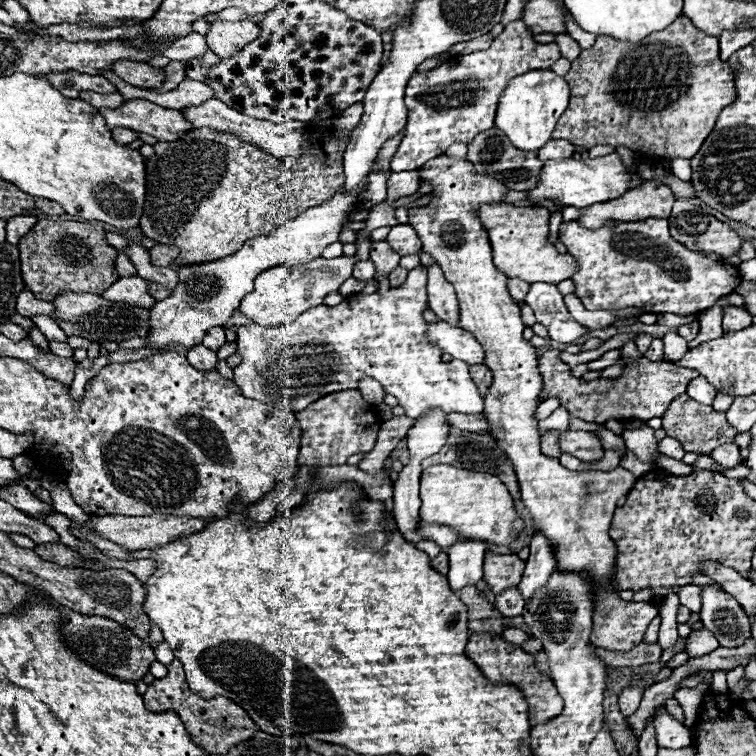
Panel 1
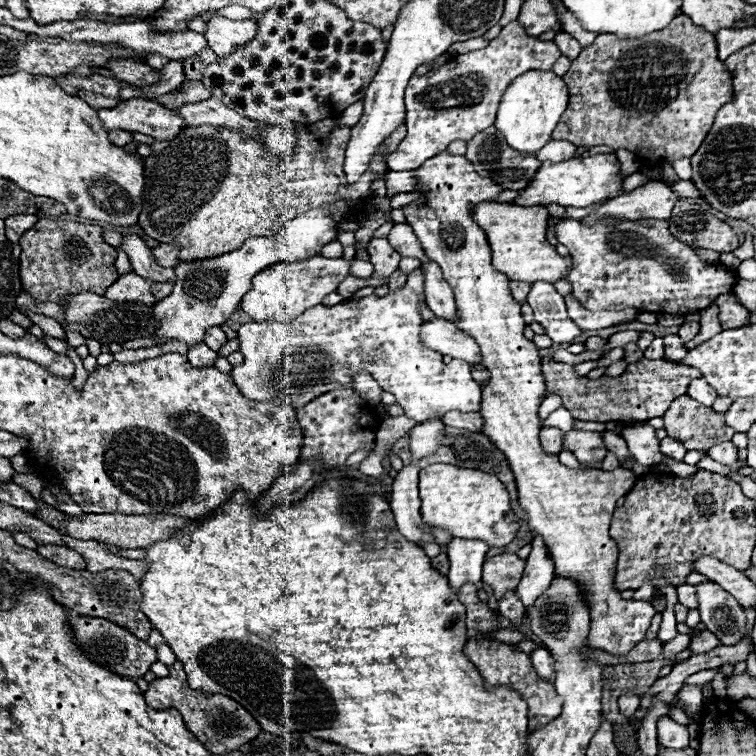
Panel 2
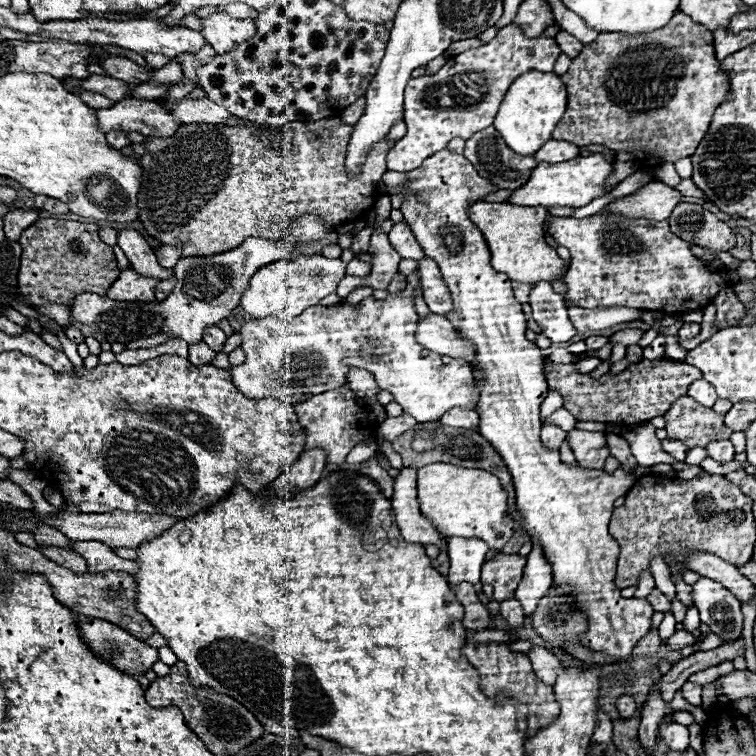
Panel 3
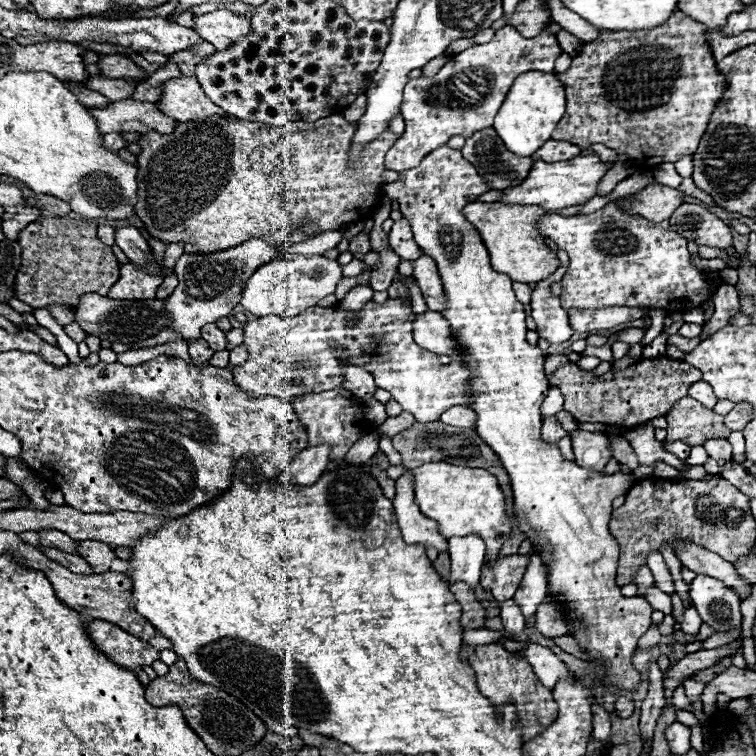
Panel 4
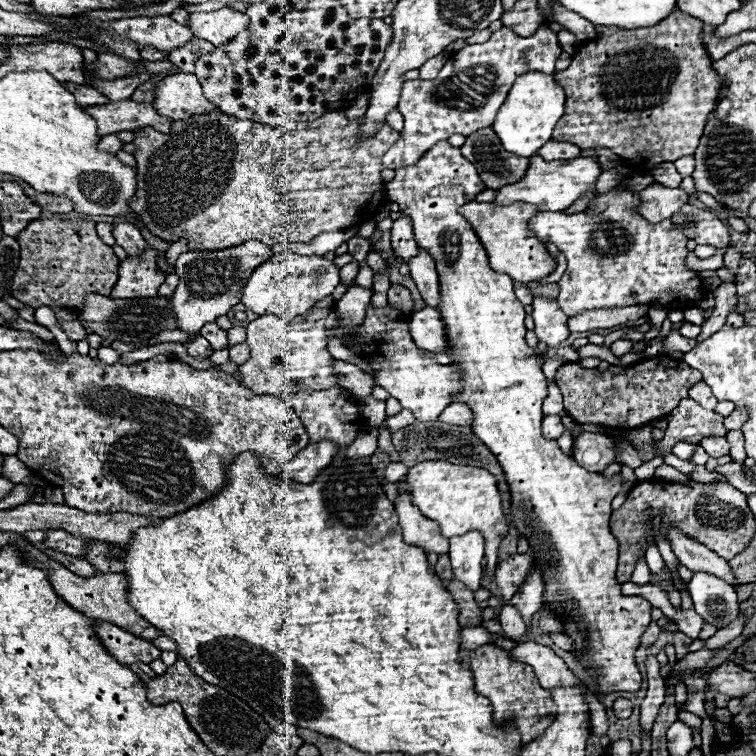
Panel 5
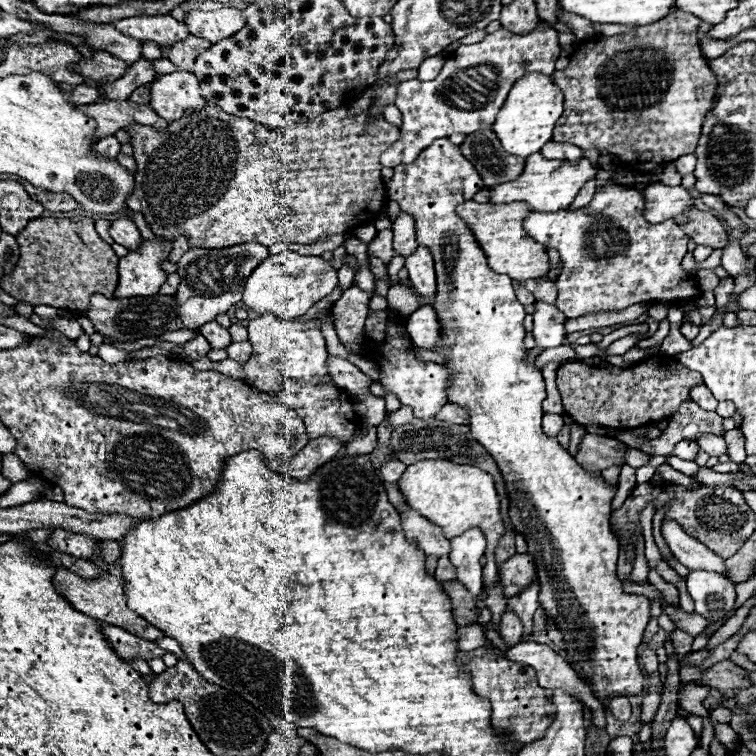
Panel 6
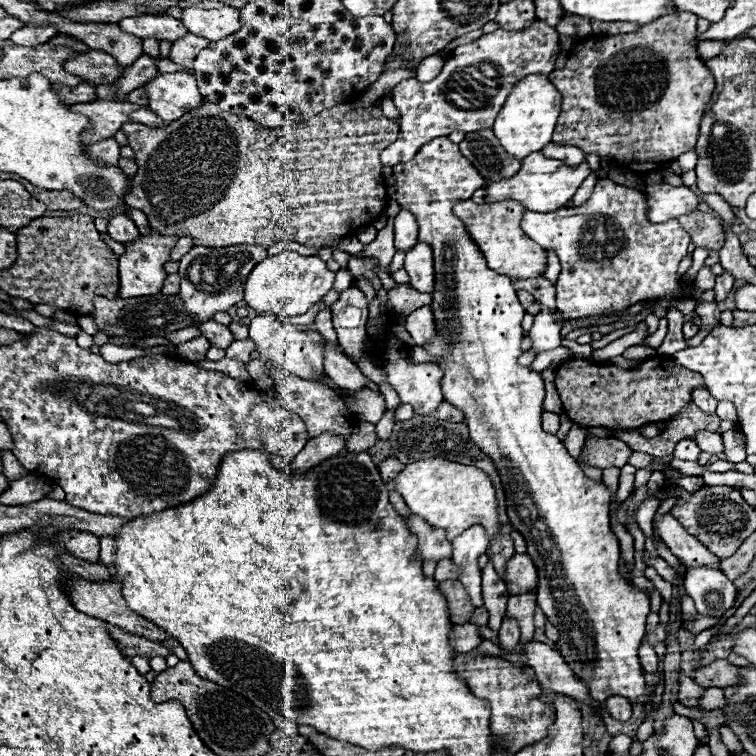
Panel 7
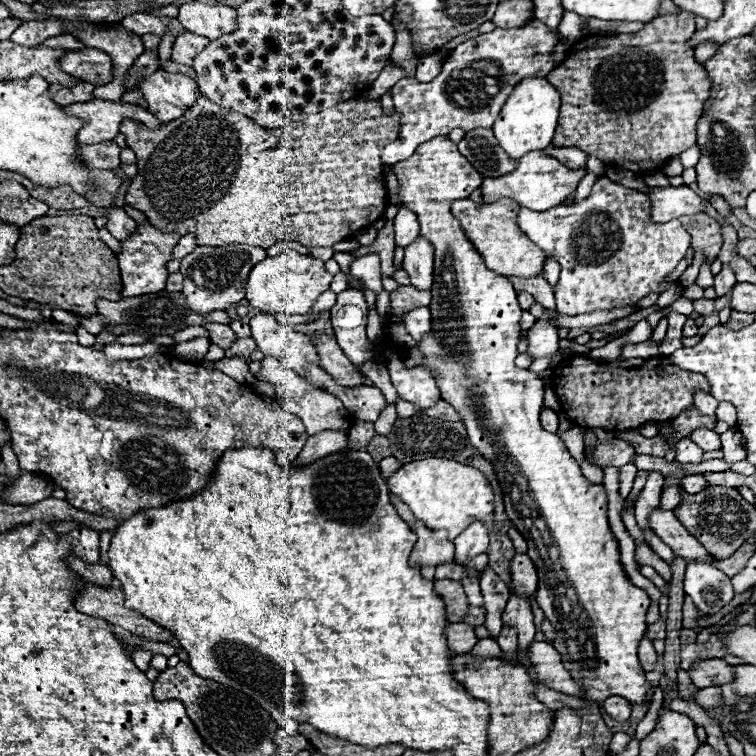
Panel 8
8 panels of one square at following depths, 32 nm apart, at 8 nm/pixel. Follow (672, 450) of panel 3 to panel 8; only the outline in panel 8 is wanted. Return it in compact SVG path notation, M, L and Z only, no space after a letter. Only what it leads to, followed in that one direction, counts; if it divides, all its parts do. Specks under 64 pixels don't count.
M682 438L678 444L676 444L676 460L678 462L684 462L684 464L700 464L702 462L702 454L704 450L698 448L696 444L692 444L692 440L686 440Z

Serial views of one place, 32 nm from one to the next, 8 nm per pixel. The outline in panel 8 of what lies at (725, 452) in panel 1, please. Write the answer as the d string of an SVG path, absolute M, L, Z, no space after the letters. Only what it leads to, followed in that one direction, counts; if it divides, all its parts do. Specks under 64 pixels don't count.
M696 428L696 432L692 432L692 436L686 436L686 438L692 440L692 442L696 442L700 448L704 448L704 452L720 450L720 436L714 430Z

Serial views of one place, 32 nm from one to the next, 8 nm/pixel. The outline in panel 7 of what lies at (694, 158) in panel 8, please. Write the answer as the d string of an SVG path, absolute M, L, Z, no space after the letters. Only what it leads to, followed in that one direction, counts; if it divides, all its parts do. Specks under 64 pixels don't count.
M692 150L692 152L684 152L684 154L678 158L678 164L680 164L682 172L686 172L686 170L692 170L692 168L696 166L696 162L698 162L696 150Z

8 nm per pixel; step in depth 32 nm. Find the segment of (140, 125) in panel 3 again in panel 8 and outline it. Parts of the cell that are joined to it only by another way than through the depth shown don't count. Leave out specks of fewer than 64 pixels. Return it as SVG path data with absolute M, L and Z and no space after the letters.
M90 100L90 102L78 102L72 106L62 106L62 110L68 116L76 116L84 120L82 128L76 134L76 140L80 144L100 144L114 140L118 134L118 128L122 120L132 118L148 126L150 130L160 128L160 120L156 120L148 110L138 108L134 104L122 104L122 102L110 102L110 100Z

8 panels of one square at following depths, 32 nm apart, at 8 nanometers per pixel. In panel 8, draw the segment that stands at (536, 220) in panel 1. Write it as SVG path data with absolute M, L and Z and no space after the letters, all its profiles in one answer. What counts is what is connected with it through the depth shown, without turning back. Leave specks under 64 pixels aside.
M468 198L454 200L452 214L458 218L466 238L474 244L478 254L482 256L488 270L502 276L520 276L530 278L538 276L544 268L544 252L524 236L516 224L516 214L520 206L514 200L498 200L492 204L476 204Z

